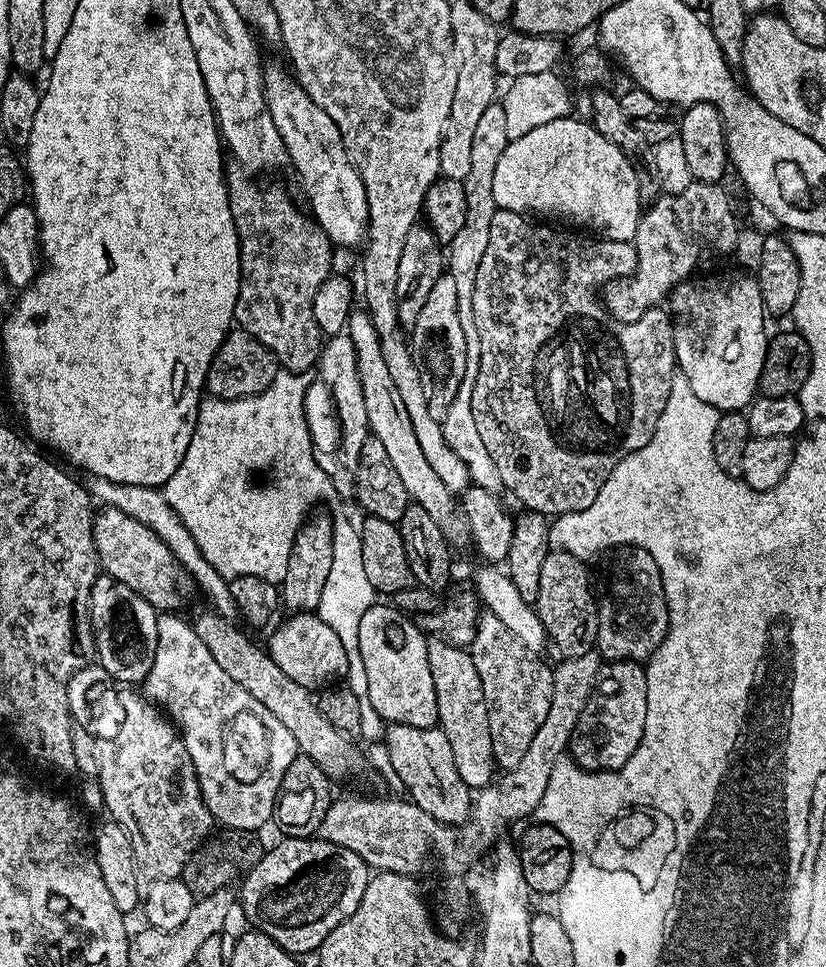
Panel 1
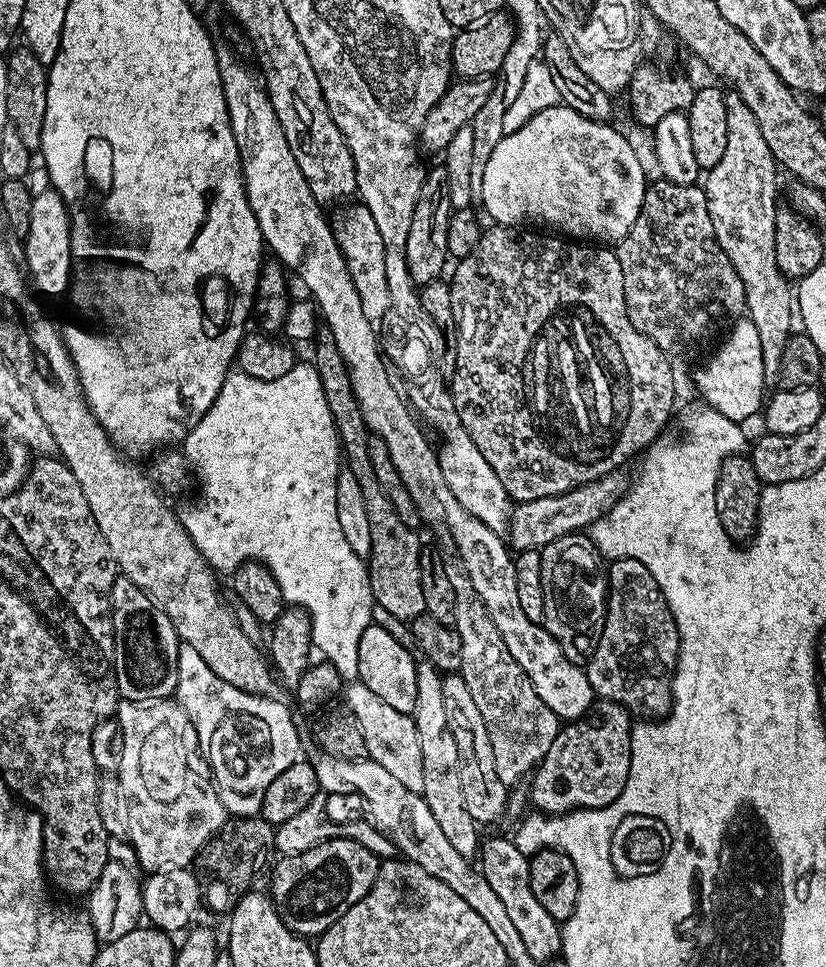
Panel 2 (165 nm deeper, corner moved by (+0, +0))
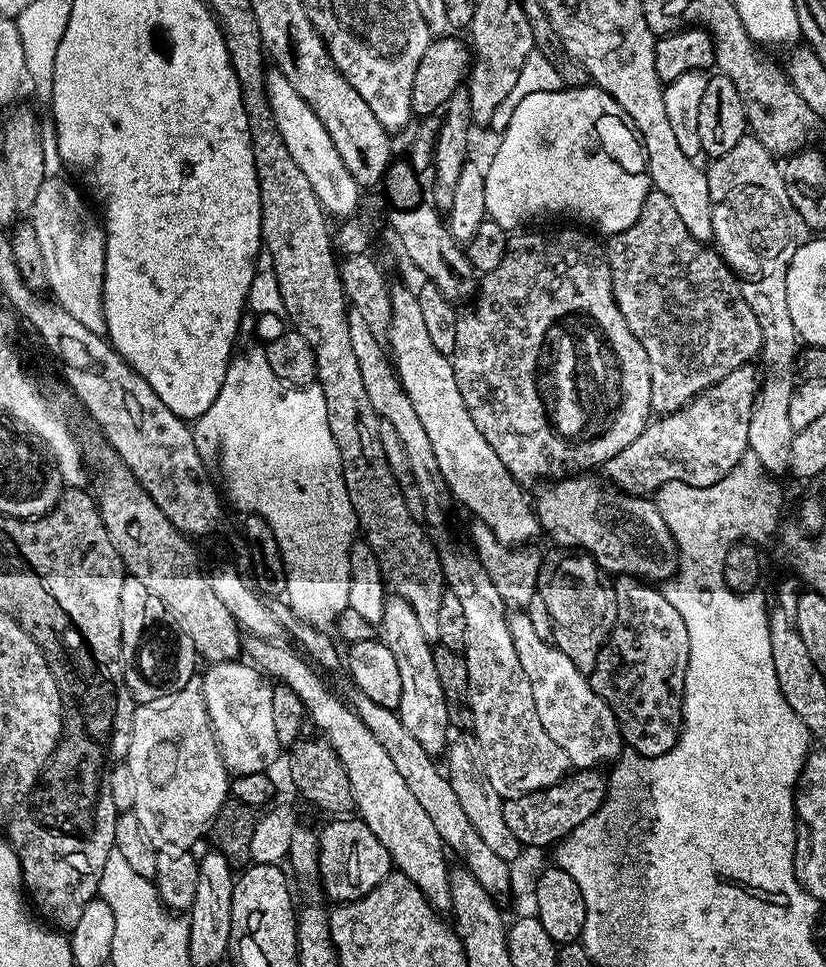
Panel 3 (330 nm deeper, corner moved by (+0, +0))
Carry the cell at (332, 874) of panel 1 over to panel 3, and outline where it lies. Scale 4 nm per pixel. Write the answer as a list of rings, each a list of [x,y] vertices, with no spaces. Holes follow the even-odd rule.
[[[332,818],[324,829],[319,829],[320,838],[320,887],[323,895],[328,896],[332,902],[347,902],[357,900],[366,894],[370,894],[370,890],[374,890],[374,886],[378,886],[393,871],[394,865],[390,854],[386,850],[386,846],[382,846],[382,842],[378,842],[378,838],[374,838],[374,834],[370,830],[370,826],[366,826],[363,820],[359,818]]]

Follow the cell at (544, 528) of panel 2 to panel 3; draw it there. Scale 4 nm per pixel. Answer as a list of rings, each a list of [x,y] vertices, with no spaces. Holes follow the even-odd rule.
[[[752,362],[742,365],[738,370],[726,374],[722,382],[710,386],[704,392],[699,392],[690,403],[682,406],[677,412],[669,412],[653,419],[642,430],[642,434],[638,434],[638,438],[634,438],[634,442],[626,446],[626,450],[618,450],[614,458],[604,463],[603,475],[620,491],[627,492],[630,496],[647,497],[663,484],[670,482],[682,482],[699,488],[714,485],[734,472],[739,460],[749,450],[750,414],[758,389],[760,380],[757,365]]]

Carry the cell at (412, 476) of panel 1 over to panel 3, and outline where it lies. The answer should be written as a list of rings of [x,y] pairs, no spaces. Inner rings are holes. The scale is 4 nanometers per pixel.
[[[509,611],[507,618],[510,638],[514,638],[514,650],[518,650],[518,662],[522,662],[522,670],[526,670],[526,678],[530,678],[530,690],[534,690],[534,706],[538,706],[538,718],[542,718],[542,726],[546,726],[546,734],[550,734],[550,738],[554,738],[554,742],[558,742],[558,746],[566,750],[573,769],[596,768],[604,766],[600,764],[606,763],[607,760],[615,761],[622,751],[620,724],[614,718],[608,703],[592,689],[589,677],[577,670],[574,662],[570,662],[570,658],[566,658],[566,654],[562,654],[562,650],[558,650],[555,644],[534,634],[534,626],[530,626],[527,611]]]

